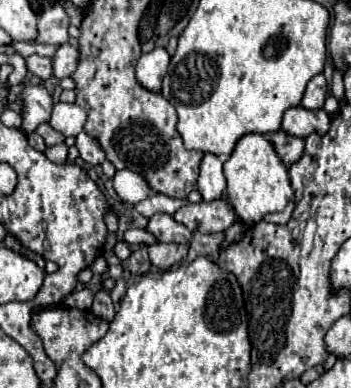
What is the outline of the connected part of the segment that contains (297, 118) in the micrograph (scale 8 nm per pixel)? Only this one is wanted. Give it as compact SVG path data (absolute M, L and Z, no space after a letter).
M301 105L299 107L293 107L289 111L285 111L285 117L283 117L283 131L293 135L293 137L309 137L311 133L319 133L319 135L325 135L329 131L329 115L323 111L323 109L317 109L317 111L309 111L309 109L303 109Z

